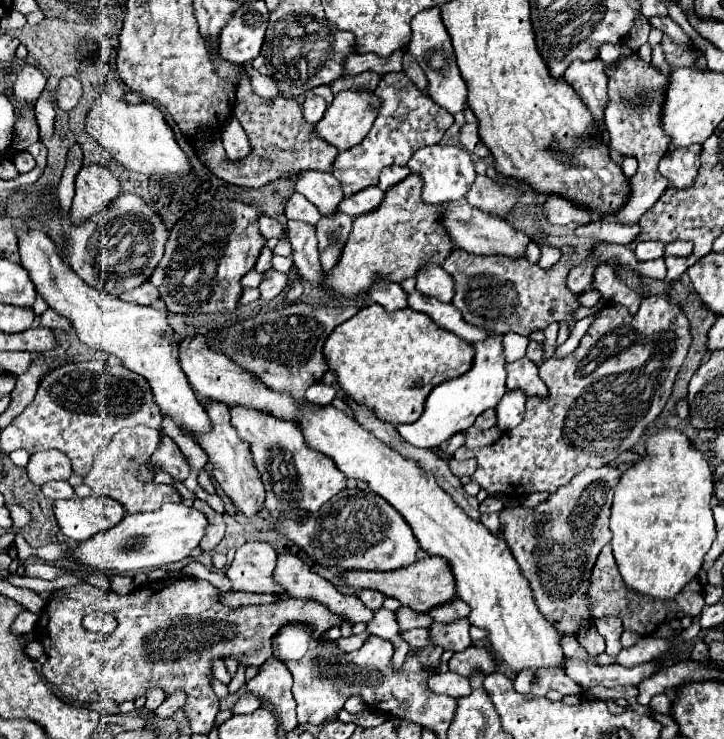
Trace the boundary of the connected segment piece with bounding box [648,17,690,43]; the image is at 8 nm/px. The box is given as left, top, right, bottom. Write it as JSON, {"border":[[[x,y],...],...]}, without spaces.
{"border":[[[650,17],[648,21],[650,21],[652,27],[658,27],[658,29],[662,29],[666,35],[670,35],[676,43],[688,43],[688,41],[690,41],[690,37],[680,29],[680,25],[676,25],[670,17]]]}

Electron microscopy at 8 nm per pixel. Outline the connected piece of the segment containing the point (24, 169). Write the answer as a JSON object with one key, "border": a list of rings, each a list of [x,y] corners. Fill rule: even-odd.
{"border":[[[20,151],[20,153],[14,153],[14,157],[12,157],[12,163],[16,165],[16,169],[18,169],[18,173],[28,173],[28,171],[32,171],[34,169],[34,159],[32,159],[32,155],[28,153],[28,151]]]}

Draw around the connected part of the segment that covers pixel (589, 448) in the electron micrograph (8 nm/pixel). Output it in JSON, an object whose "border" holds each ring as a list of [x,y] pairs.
{"border":[[[646,297],[640,313],[634,317],[622,305],[604,307],[574,353],[568,357],[550,357],[540,365],[540,379],[550,391],[548,397],[528,397],[524,421],[512,431],[502,433],[502,439],[498,439],[494,445],[482,449],[460,447],[454,457],[460,461],[470,457],[476,459],[478,467],[474,479],[490,497],[508,495],[518,499],[534,491],[554,493],[558,487],[570,483],[572,477],[576,477],[576,473],[582,469],[604,467],[622,451],[632,449],[632,445],[642,437],[644,429],[662,413],[672,393],[674,377],[688,353],[690,341],[692,337],[688,319],[680,307],[668,303],[664,297]]]}

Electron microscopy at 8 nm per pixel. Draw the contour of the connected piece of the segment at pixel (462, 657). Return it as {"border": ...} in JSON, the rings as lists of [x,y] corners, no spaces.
{"border":[[[468,647],[466,651],[456,653],[448,665],[450,671],[462,677],[472,677],[476,671],[480,671],[482,675],[490,675],[496,671],[496,661],[492,659],[492,655],[486,649],[478,647]]]}

